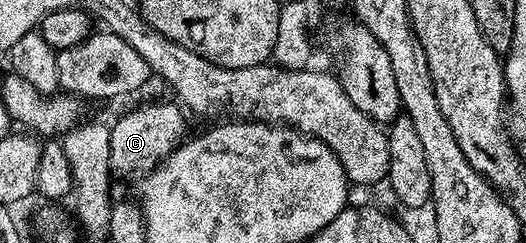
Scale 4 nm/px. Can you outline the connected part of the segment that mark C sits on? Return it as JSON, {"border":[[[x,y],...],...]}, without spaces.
{"border":[[[176,101],[159,102],[141,106],[123,115],[116,123],[110,125],[109,141],[111,142],[110,171],[114,174],[146,172],[156,168],[162,160],[174,150],[173,139],[184,141],[187,133],[187,122],[182,118],[184,109]]]}

